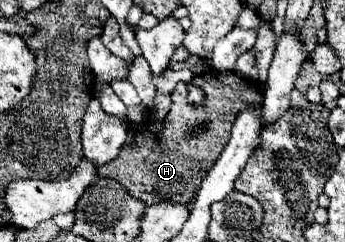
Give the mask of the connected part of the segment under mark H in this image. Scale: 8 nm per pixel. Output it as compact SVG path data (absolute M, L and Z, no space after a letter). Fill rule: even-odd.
M210 69L196 75L192 83L202 87L202 91L206 93L206 105L190 107L186 103L188 87L186 83L178 83L172 93L172 105L166 119L146 121L140 125L130 123L130 131L128 131L126 143L120 149L120 155L110 163L100 165L98 177L118 181L120 185L126 187L126 191L134 199L146 205L152 205L152 203L186 203L188 205L198 193L198 187L206 171L210 171L210 167L216 163L218 155L226 147L230 139L230 129L236 121L238 111L246 105L252 105L254 101L260 101L258 83L242 79L234 71L220 73ZM202 121L210 123L208 131L188 137L186 135L188 129Z

